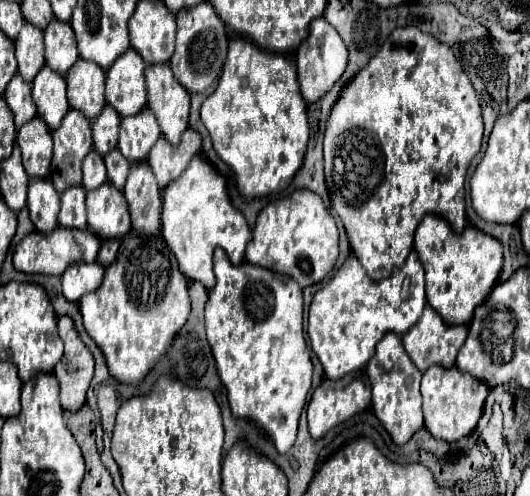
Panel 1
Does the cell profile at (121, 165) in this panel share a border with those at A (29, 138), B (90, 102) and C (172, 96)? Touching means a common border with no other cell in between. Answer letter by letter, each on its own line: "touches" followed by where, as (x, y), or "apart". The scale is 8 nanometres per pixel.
A: apart
B: apart
C: apart

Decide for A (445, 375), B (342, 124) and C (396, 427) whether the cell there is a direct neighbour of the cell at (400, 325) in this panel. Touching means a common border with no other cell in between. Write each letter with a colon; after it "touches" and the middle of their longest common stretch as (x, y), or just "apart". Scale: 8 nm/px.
A: apart
B: touches (372, 277)
C: touches (380, 340)

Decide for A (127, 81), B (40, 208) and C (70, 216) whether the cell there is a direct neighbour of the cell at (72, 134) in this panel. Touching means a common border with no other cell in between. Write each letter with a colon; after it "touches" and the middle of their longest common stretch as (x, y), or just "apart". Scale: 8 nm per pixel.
A: apart
B: touches (53, 186)
C: touches (70, 187)

